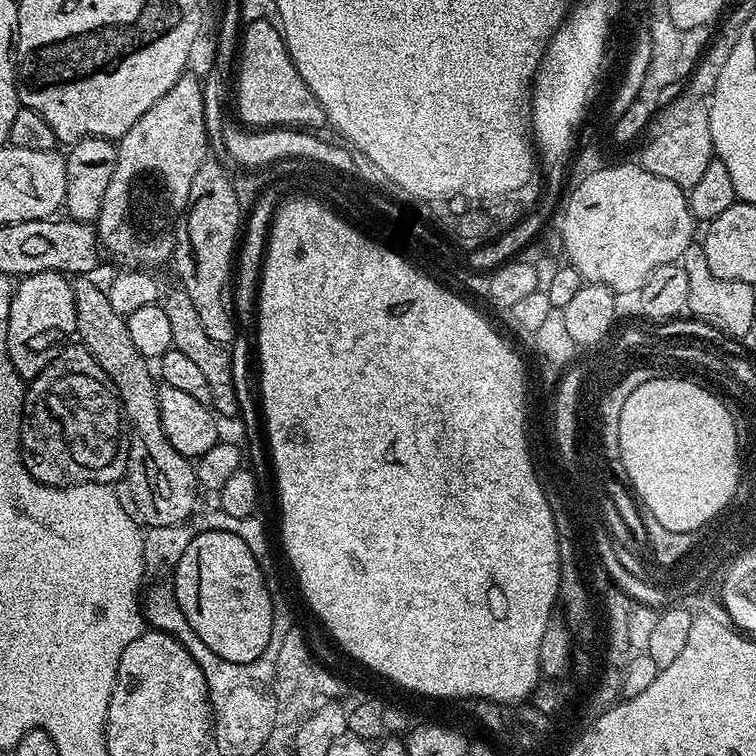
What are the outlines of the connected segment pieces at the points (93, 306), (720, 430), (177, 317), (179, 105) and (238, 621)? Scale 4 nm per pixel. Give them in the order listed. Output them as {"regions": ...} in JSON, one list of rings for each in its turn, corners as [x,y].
{"regions":[[[[80,278],[73,283],[72,289],[79,343],[88,349],[94,362],[106,370],[106,378],[114,382],[120,395],[120,406],[124,409],[128,431],[126,485],[132,495],[131,507],[148,528],[180,523],[198,508],[196,464],[189,457],[178,454],[178,450],[170,446],[166,430],[162,430],[158,380],[153,369],[152,372],[148,369],[149,357],[143,356],[138,346],[134,346],[127,319],[120,316],[114,306],[110,306],[110,298],[101,285],[99,288],[92,278]]],[[[662,379],[654,386],[639,388],[636,396],[629,398],[628,408],[622,413],[621,441],[628,463],[631,491],[637,497],[640,495],[639,503],[646,509],[647,515],[660,520],[668,534],[696,530],[696,524],[712,517],[716,508],[723,506],[724,500],[728,500],[728,492],[732,492],[732,484],[736,484],[736,444],[732,444],[732,424],[728,424],[728,412],[724,412],[712,396],[704,396],[700,388],[692,388],[692,384]]],[[[179,286],[173,288],[173,292],[165,291],[162,296],[162,306],[166,310],[166,318],[170,321],[172,347],[186,354],[186,358],[190,358],[190,362],[194,362],[194,366],[198,366],[199,372],[206,378],[206,383],[210,385],[211,407],[215,415],[220,418],[239,417],[240,407],[238,394],[234,390],[234,370],[229,349],[225,345],[214,342],[214,338],[206,334],[202,321],[198,319],[198,306],[190,302],[190,294],[186,294]]],[[[191,74],[178,78],[176,85],[150,106],[130,130],[121,136],[116,149],[114,178],[106,186],[106,198],[102,198],[102,210],[96,216],[94,227],[103,251],[128,270],[157,270],[173,259],[176,250],[176,229],[188,207],[190,182],[204,165],[208,152],[208,131],[204,110],[204,90],[201,81]]],[[[208,532],[198,534],[180,556],[180,561],[174,567],[174,591],[178,606],[182,606],[182,614],[186,622],[228,664],[249,664],[266,650],[270,642],[271,630],[271,598],[267,590],[267,582],[262,570],[255,561],[245,542],[234,533]]]]}

